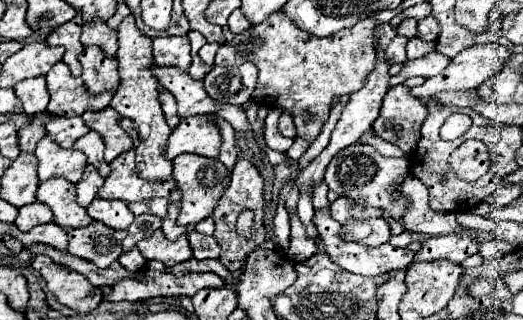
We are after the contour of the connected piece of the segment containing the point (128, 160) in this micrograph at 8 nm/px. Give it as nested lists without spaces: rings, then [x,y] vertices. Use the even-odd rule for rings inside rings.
[[[134,150],[114,158],[110,166],[112,166],[112,172],[98,192],[100,198],[124,200],[124,202],[140,202],[140,200],[150,200],[156,196],[162,196],[170,202],[178,202],[182,198],[174,178],[154,180],[154,182],[142,180],[136,172]]]

